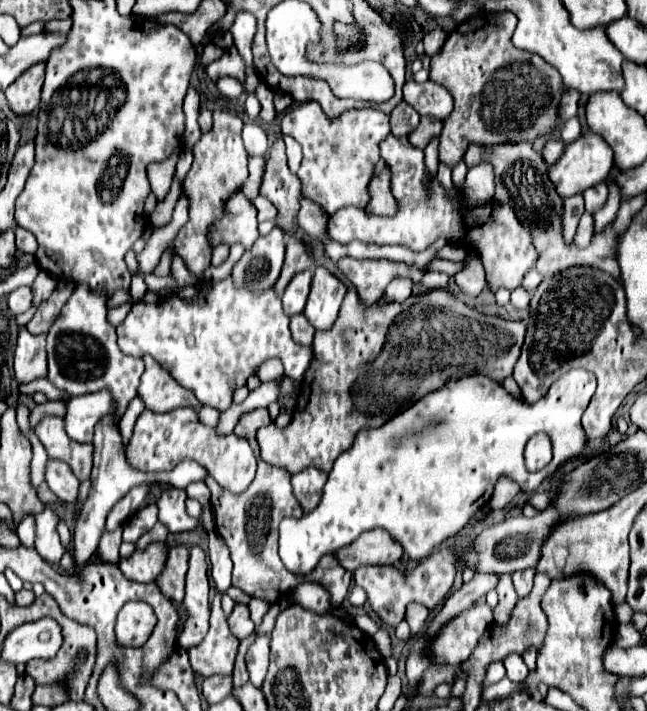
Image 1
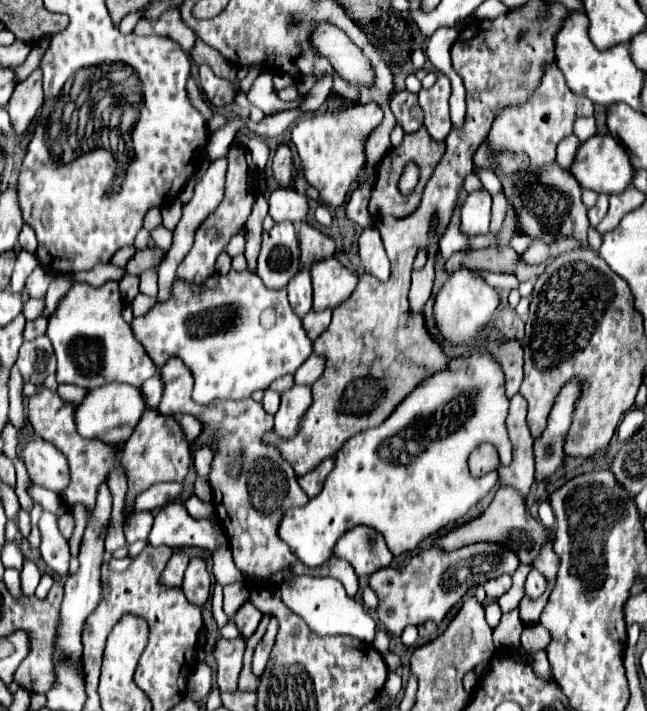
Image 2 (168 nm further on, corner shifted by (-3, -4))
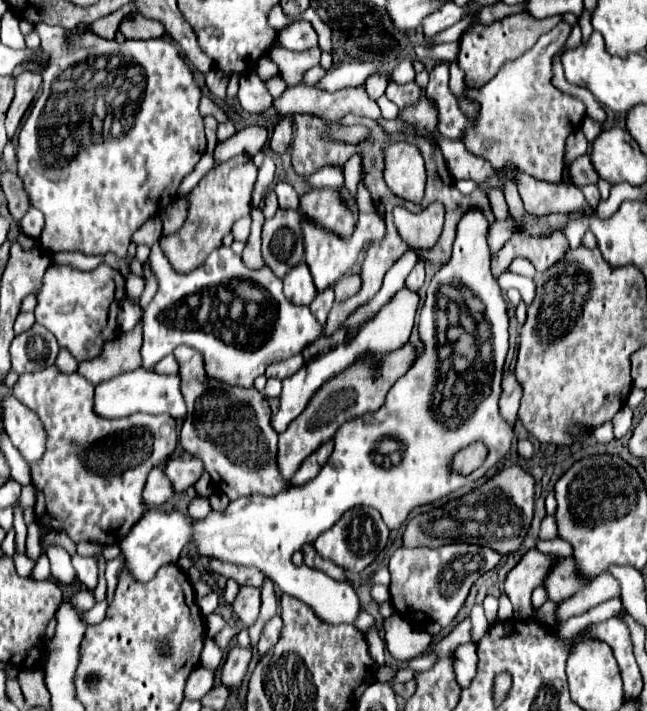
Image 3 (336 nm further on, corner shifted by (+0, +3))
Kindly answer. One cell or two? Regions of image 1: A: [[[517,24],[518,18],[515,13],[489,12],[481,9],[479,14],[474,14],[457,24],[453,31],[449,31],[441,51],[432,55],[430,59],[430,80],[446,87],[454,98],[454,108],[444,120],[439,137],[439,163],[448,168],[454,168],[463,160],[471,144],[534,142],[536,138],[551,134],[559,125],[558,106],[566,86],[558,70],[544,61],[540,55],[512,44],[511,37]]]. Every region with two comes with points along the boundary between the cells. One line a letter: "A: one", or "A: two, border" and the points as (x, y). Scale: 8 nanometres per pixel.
A: one

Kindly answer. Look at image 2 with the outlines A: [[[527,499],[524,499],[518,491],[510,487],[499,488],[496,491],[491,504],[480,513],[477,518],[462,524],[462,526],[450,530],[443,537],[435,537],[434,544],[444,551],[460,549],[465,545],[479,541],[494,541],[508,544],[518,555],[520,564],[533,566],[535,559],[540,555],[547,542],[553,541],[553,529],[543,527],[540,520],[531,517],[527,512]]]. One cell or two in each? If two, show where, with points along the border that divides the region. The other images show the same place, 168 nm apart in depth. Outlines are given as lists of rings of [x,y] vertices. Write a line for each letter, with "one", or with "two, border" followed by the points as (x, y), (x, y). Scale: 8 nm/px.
A: one

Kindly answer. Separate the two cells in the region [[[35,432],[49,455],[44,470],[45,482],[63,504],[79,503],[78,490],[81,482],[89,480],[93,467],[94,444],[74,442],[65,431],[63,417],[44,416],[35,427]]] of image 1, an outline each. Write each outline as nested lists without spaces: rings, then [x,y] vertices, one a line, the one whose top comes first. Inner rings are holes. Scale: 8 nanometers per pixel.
[[[44,416],[34,430],[51,458],[65,461],[79,481],[89,480],[95,450],[93,443],[70,439],[65,431],[63,417]]]
[[[48,457],[44,470],[45,482],[63,504],[79,503],[79,481],[65,461]]]

